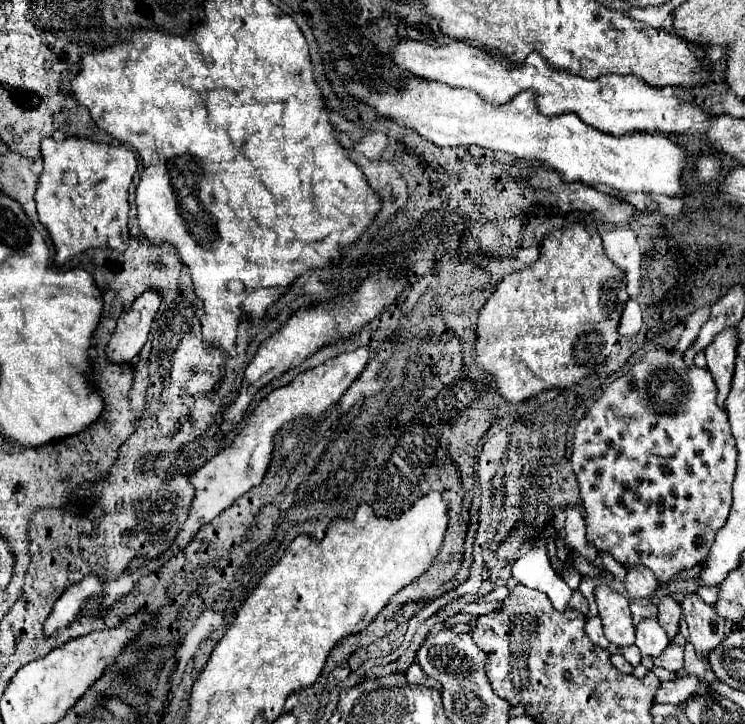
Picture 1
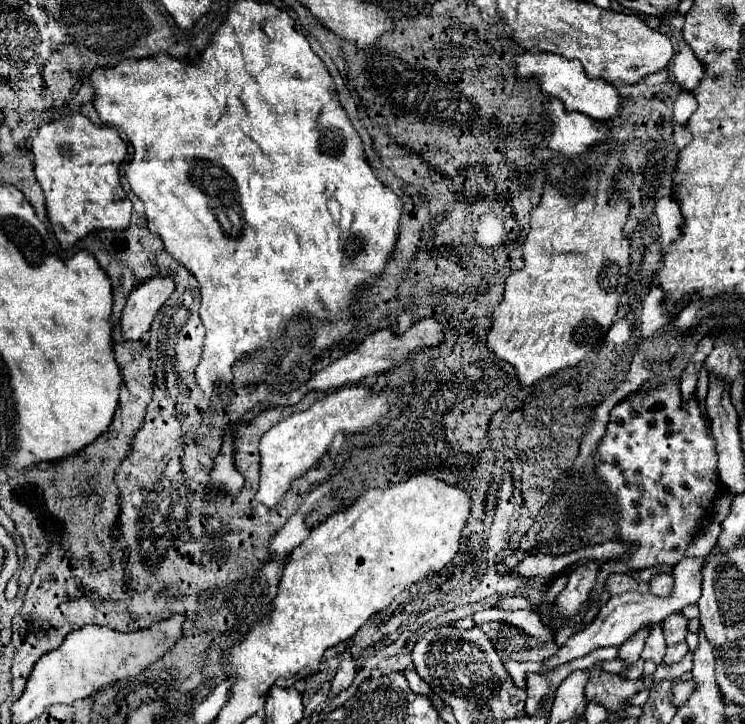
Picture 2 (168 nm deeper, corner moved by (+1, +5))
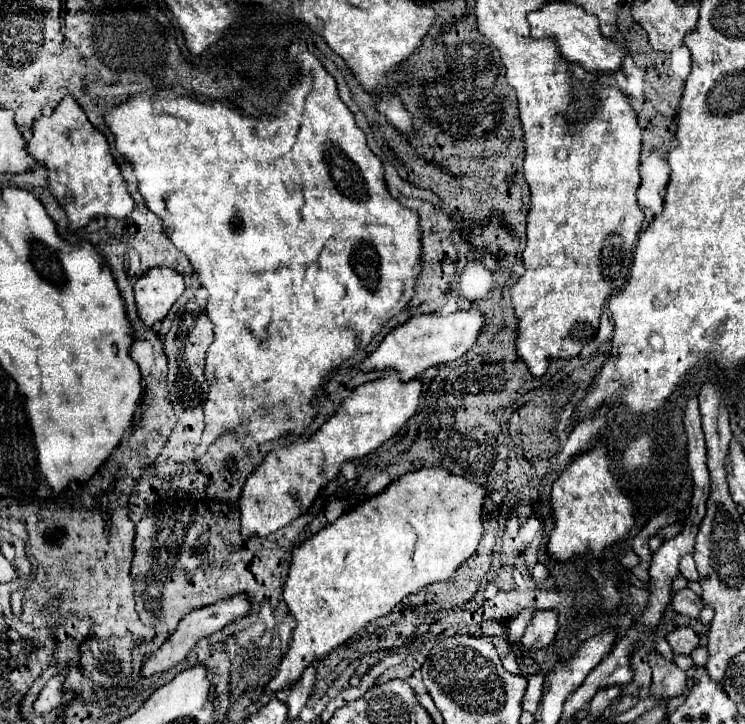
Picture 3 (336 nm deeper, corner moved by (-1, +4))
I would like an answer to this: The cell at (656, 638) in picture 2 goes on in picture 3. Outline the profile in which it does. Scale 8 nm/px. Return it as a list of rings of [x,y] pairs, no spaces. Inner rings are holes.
[[[650,654],[650,668],[652,668],[650,696],[676,698],[684,694],[688,678],[686,672],[680,670],[674,662],[668,662],[660,654]]]

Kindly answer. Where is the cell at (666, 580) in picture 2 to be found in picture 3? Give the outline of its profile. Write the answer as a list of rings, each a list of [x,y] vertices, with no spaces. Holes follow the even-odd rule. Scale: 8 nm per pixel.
[[[684,588],[684,590],[678,590],[672,598],[672,608],[682,614],[682,616],[688,616],[688,618],[698,618],[700,616],[700,610],[704,608],[702,600],[690,590],[690,588]]]

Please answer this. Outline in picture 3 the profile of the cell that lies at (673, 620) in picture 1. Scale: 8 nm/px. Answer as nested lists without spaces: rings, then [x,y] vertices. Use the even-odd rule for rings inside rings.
[[[680,626],[680,628],[676,628],[674,632],[670,632],[670,634],[666,636],[666,640],[670,642],[674,654],[684,654],[684,656],[690,656],[690,652],[692,652],[694,648],[698,648],[698,642],[700,642],[698,634],[696,634],[690,626]]]

